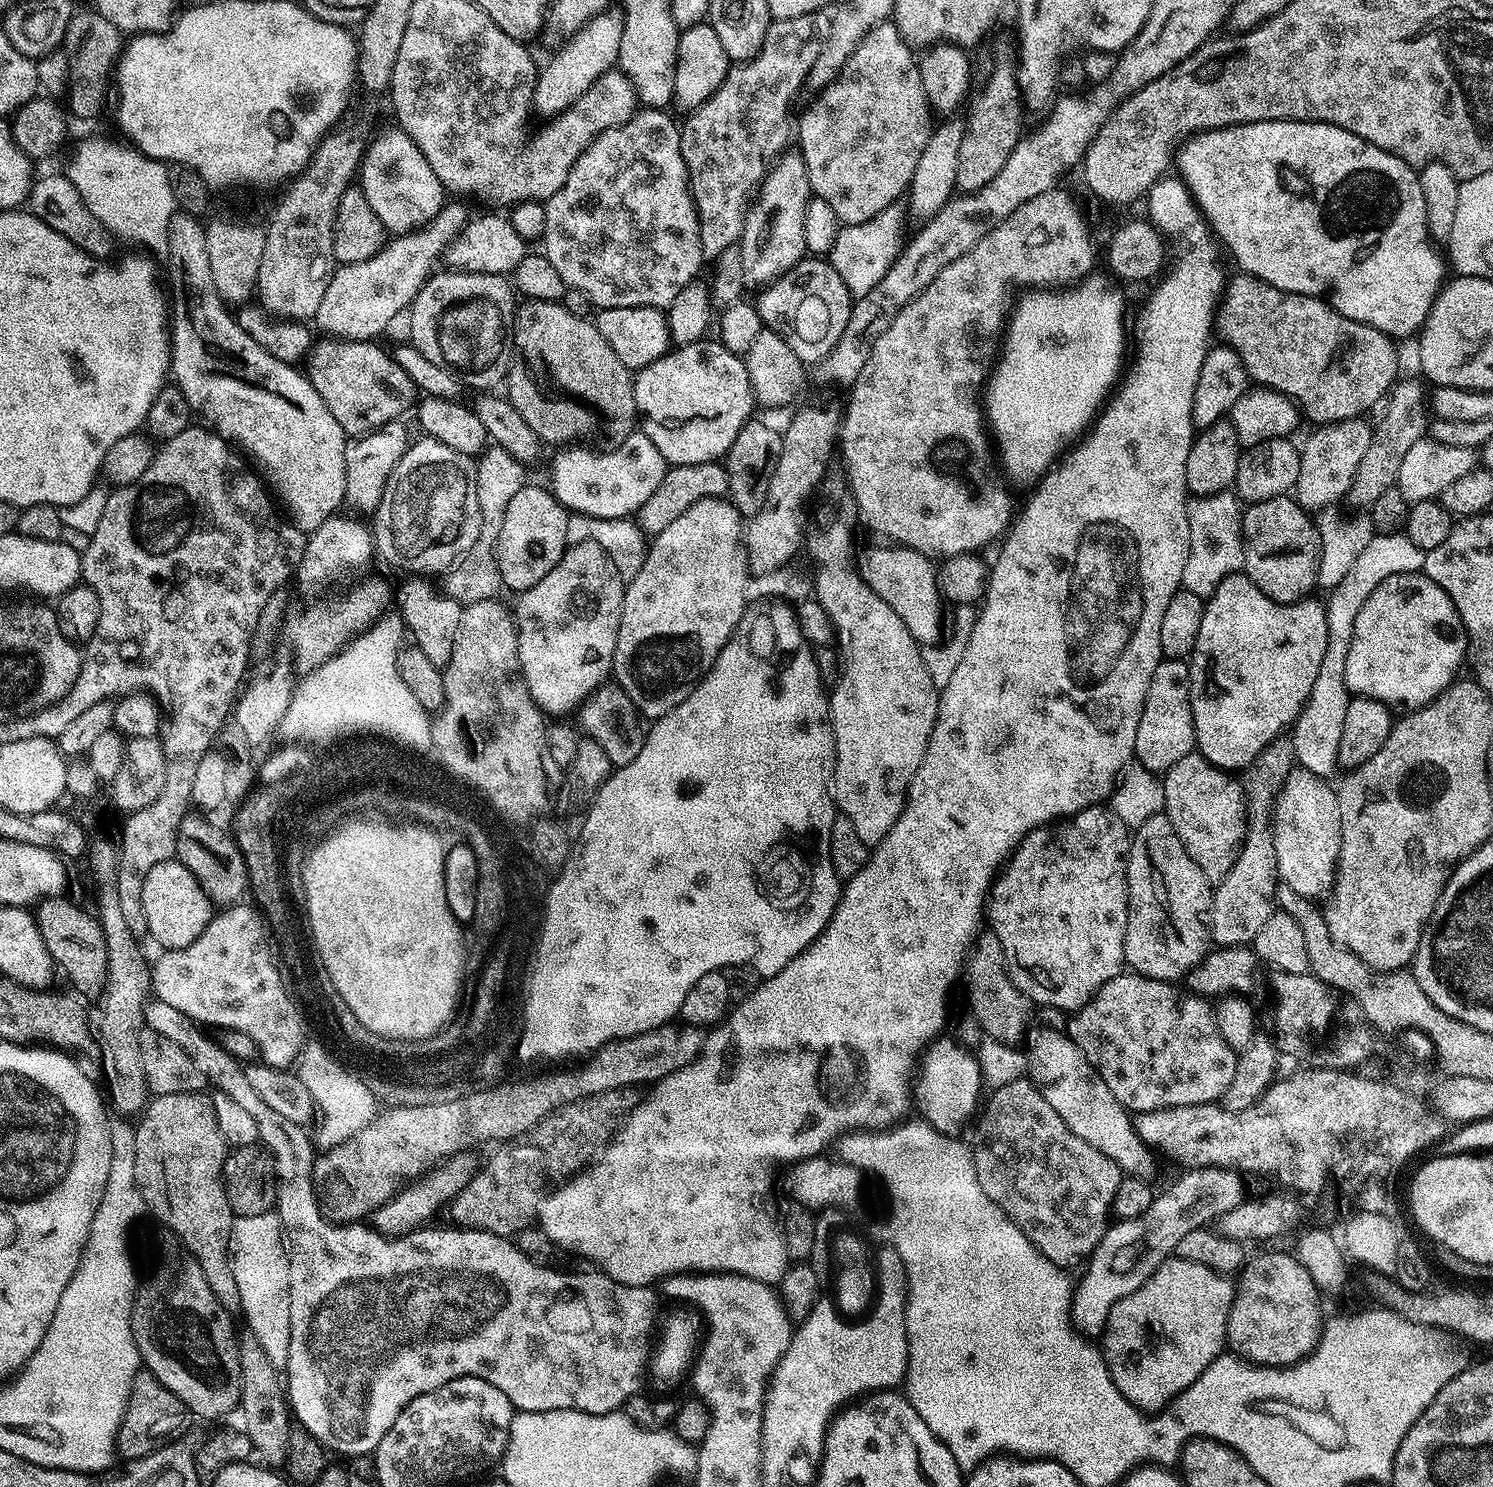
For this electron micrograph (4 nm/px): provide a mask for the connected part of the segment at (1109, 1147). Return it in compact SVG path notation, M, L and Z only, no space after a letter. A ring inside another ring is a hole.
M1039 1026L1028 1029L1026 1037L1026 1055L1028 1060L1027 1075L1033 1084L1058 1110L1058 1118L1078 1134L1094 1150L1102 1150L1106 1158L1110 1158L1124 1176L1151 1177L1151 1172L1156 1168L1152 1158L1153 1151L1145 1144L1144 1139L1136 1133L1133 1117L1127 1108L1121 1106L1118 1098L1110 1094L1110 1086L1102 1082L1100 1075L1090 1066L1090 1062L1078 1050L1078 1046L1063 1031L1055 1032Z

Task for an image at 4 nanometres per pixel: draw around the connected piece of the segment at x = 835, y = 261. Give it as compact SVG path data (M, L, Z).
M899 203L891 204L882 214L867 220L865 224L845 224L841 227L838 238L834 242L830 253L830 262L834 270L838 270L838 278L846 282L849 292L853 297L864 296L890 270L890 266L900 254L902 245L905 243L904 236L904 212Z

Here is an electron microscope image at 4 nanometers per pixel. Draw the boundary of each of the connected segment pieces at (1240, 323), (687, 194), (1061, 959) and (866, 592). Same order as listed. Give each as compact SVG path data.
M1238 274L1237 277L1227 283L1226 293L1223 295L1222 301L1218 306L1218 315L1216 317L1215 327L1224 335L1223 343L1229 348L1235 348L1240 353L1240 357L1244 362L1244 369L1247 370L1249 377L1257 385L1265 388L1273 388L1274 391L1288 396L1296 401L1297 408L1300 409L1305 421L1313 420L1313 425L1323 426L1326 424L1337 424L1343 420L1355 420L1363 417L1364 412L1368 412L1376 403L1383 401L1388 393L1392 391L1392 385L1398 379L1396 371L1400 368L1400 360L1396 357L1396 348L1393 337L1388 336L1385 332L1380 332L1377 328L1372 328L1369 324L1363 324L1357 320L1346 318L1342 314L1338 314L1338 310L1328 303L1327 299L1318 296L1307 296L1306 294L1298 294L1297 292L1287 292L1286 290L1278 290L1278 286L1270 286L1264 280L1260 280L1256 276L1247 274Z
M645 107L637 111L635 116L617 128L608 128L593 139L592 143L577 156L574 166L566 178L565 185L548 200L543 201L546 210L546 230L542 237L542 254L550 258L550 263L562 274L562 282L568 288L582 290L586 298L597 309L617 308L618 306L648 306L667 310L678 298L680 291L692 280L701 275L700 267L706 263L706 257L702 250L702 238L698 234L698 214L692 201L692 191L688 189L688 171L686 162L682 162L680 153L680 129L677 121L668 117L667 111Z
M1095 804L1093 808L1083 808L1081 812L1036 828L1026 834L1015 852L1008 857L1002 871L993 879L992 887L986 897L986 920L990 923L990 930L1002 942L1004 956L1008 959L1008 977L1026 994L1033 1005L1058 1007L1065 1014L1075 1014L1091 1000L1092 995L1106 982L1125 971L1124 939L1126 938L1126 918L1128 917L1128 845L1130 843L1130 830L1114 814L1111 807L1104 804Z
M820 584L820 594L814 599L820 603L822 610L826 610L826 614L830 618L840 658L841 676L836 679L830 692L830 723L836 739L836 770L832 774L830 795L839 815L850 818L850 822L854 822L854 830L858 830L858 838L862 838L864 844L875 846L884 841L886 834L904 814L906 793L915 778L916 772L919 771L924 762L932 732L936 729L936 715L940 709L941 689L931 680L930 672L923 660L921 645L916 643L916 639L910 634L910 630L906 630L906 622L902 622L902 618L898 618L898 614L894 614L894 610L890 610L890 606L886 606L886 602L882 602L882 598L878 598L878 594L871 592L865 584Z

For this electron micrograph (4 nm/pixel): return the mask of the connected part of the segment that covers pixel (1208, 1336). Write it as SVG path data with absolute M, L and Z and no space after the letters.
M1169 1258L1154 1270L1152 1277L1134 1294L1122 1298L1110 1310L1104 1323L1102 1355L1114 1386L1142 1412L1159 1413L1172 1399L1185 1392L1200 1377L1202 1370L1225 1351L1228 1319L1236 1297L1233 1281L1225 1273L1215 1272L1198 1262Z

